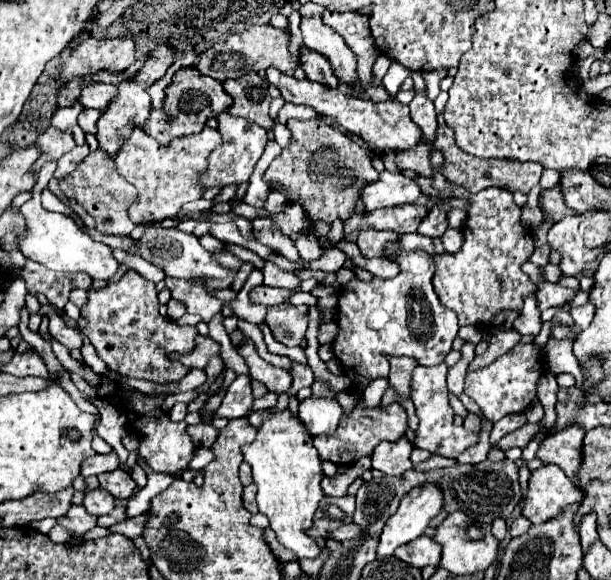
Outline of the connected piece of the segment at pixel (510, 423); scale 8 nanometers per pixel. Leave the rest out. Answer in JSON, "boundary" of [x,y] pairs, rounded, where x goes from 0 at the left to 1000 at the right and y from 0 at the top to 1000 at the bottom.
{"boundary":[[[835,714],[822,724],[815,724],[809,734],[805,734],[805,745],[802,745],[802,766],[812,769],[815,759],[835,745],[841,745],[845,738],[858,734],[861,731],[861,717],[858,714]]]}

